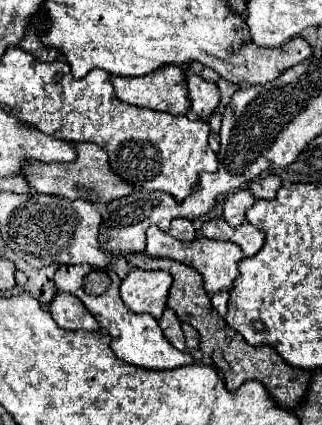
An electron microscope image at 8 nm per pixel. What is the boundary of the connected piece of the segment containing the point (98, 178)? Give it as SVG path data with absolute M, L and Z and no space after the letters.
M81 142L81 144L75 144L75 150L77 150L77 158L71 164L31 164L31 168L23 172L23 178L39 194L55 194L55 196L63 196L71 200L83 198L95 204L111 202L115 198L121 198L133 192L133 186L129 186L127 182L123 184L123 180L119 180L119 176L111 170L103 148L91 142Z

